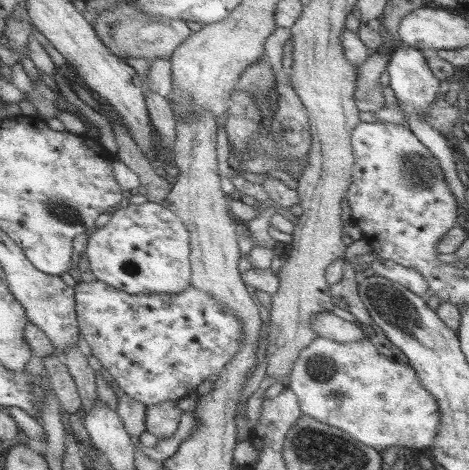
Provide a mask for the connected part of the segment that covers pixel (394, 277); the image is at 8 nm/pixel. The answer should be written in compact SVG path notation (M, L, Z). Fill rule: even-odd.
M378 257L376 260L370 262L369 266L378 276L400 284L415 295L426 299L426 280L418 272L410 268L405 268L391 260L384 260Z

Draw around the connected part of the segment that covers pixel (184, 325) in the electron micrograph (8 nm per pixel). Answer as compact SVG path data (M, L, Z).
M97 280L92 283L80 281L74 289L79 333L100 364L110 371L122 392L146 407L187 396L204 380L218 376L239 351L237 348L243 332L237 316L222 308L210 294L193 287L188 286L184 292L175 294L135 295Z

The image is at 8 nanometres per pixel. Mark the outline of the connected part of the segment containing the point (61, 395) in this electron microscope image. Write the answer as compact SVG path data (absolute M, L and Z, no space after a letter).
M57 354L42 358L49 383L58 397L60 406L67 413L74 413L81 407L81 398L75 382Z

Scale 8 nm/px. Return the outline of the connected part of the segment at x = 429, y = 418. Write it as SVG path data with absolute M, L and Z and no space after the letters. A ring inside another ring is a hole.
M370 335L353 343L337 343L316 337L306 348L300 350L289 375L290 382L286 388L297 396L304 416L320 423L328 423L376 450L405 446L424 451L433 445L442 422L436 399L420 384L416 371L409 363L404 364L380 354L370 341Z

